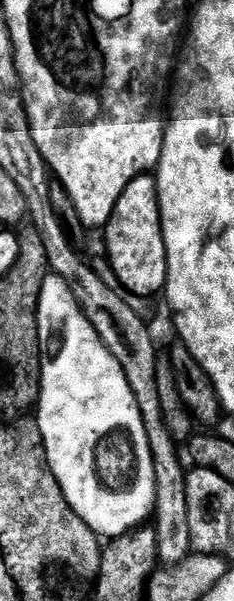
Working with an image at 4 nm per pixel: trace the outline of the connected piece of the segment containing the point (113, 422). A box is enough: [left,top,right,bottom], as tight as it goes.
[39,276,155,536]

